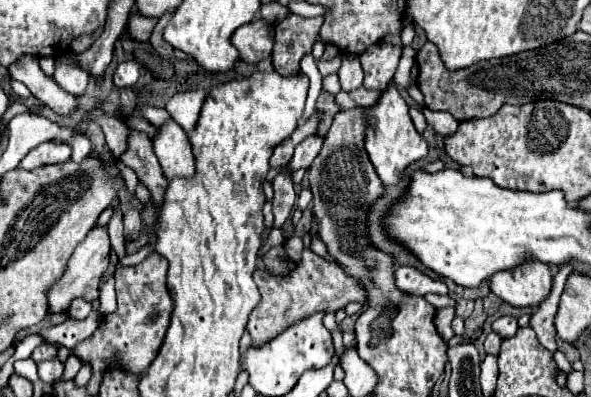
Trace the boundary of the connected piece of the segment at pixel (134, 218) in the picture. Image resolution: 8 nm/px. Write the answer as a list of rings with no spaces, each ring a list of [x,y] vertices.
[[[137,210],[125,212],[123,222],[125,222],[125,236],[129,240],[135,240],[137,234],[139,234],[139,230],[141,230],[141,216],[139,216],[139,212]]]

